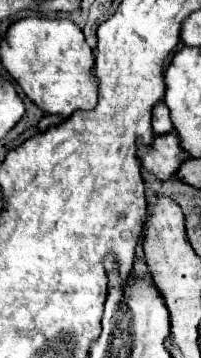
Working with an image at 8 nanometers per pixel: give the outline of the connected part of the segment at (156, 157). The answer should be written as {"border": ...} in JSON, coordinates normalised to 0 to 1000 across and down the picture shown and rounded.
{"border":[[[871,369],[771,380],[741,408],[682,402],[682,436],[701,447],[701,464],[771,486],[791,503],[831,503],[881,480],[900,458],[891,430],[910,430],[910,419]]]}

